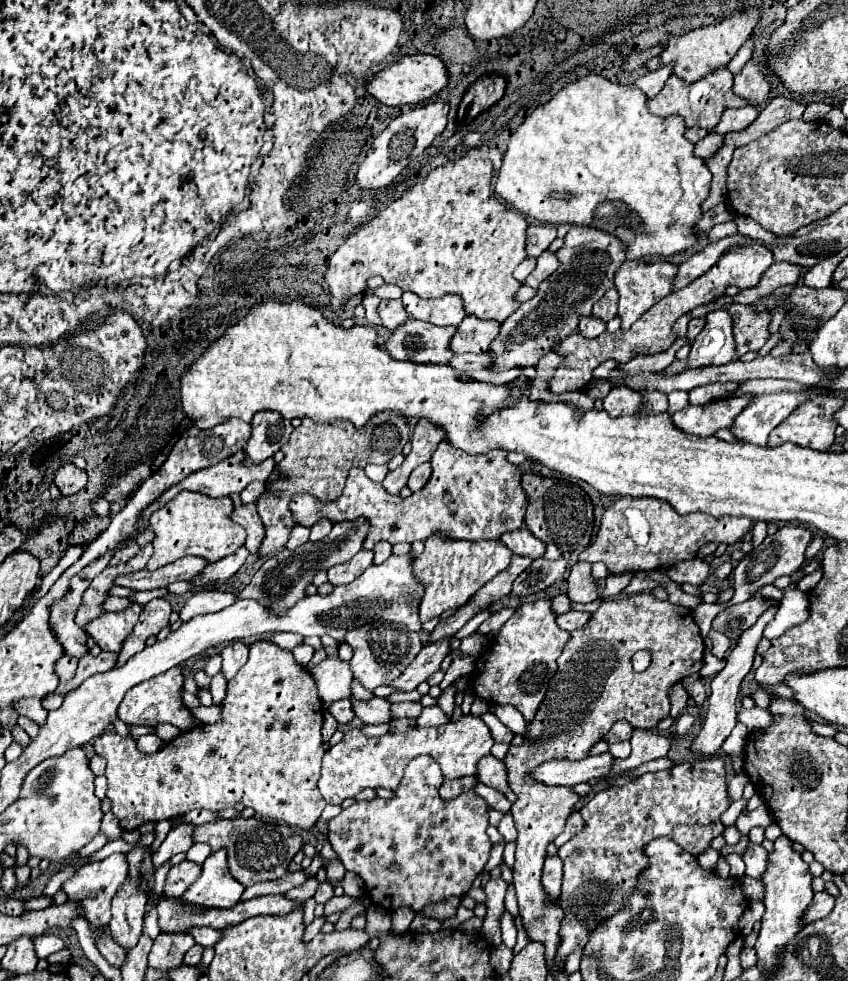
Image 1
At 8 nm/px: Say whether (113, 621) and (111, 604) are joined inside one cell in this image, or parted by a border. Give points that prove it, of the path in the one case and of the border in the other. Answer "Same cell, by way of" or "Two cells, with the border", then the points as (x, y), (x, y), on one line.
Two cells, with the border (107, 613), (122, 612), (122, 610), (130, 608), (130, 606), (134, 605), (135, 603)

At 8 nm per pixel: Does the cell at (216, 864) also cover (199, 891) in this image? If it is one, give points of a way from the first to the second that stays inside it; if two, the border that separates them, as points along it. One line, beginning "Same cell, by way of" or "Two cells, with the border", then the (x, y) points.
Same cell, by way of (208, 876)

